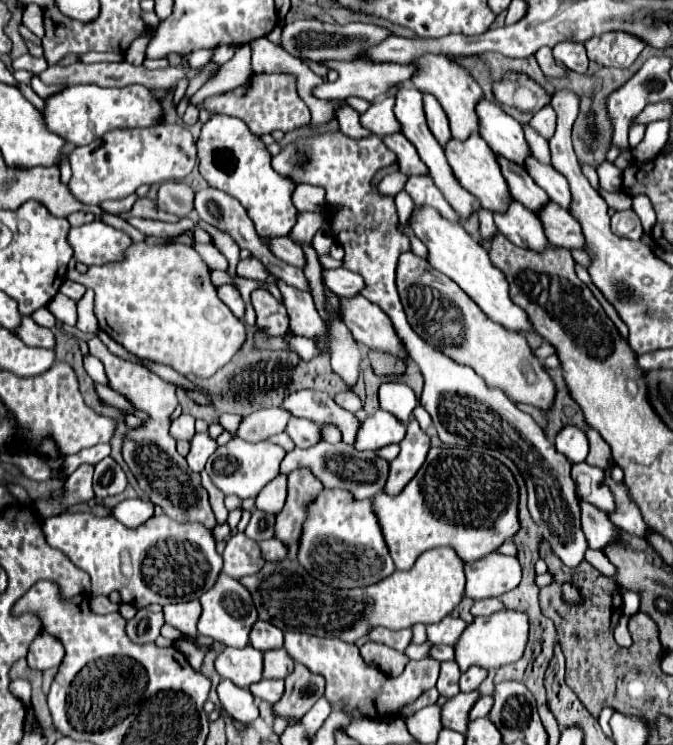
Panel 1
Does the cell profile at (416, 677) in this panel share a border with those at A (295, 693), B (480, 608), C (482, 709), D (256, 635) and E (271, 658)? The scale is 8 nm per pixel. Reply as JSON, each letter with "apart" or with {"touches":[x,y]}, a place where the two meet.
{"A":{"touches":[315,673]},"B":"apart","C":"apart","D":{"touches":[283,639]},"E":{"touches":[289,654]}}

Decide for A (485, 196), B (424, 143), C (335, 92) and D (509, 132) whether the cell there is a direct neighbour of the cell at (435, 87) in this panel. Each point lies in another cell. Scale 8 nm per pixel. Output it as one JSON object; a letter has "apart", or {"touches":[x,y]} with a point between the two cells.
{"A":{"touches":[465,138]},"B":{"touches":[415,87]},"C":{"touches":[416,70]},"D":{"touches":[476,113]}}

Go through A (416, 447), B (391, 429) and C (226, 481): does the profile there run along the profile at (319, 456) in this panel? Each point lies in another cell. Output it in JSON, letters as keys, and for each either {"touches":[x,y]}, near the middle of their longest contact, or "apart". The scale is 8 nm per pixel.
{"A":{"touches":[387,475]},"B":{"touches":[364,449]},"C":{"touches":[280,462]}}

